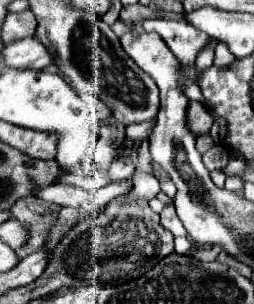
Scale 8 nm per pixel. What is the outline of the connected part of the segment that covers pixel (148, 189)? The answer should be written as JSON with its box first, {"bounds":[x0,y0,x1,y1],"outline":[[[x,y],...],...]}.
{"bounds":[135,174,159,200],"outline":[[[137,174],[137,188],[135,188],[135,196],[139,198],[147,198],[151,200],[153,196],[157,196],[159,192],[159,182],[155,176],[149,176],[149,174]]]}

